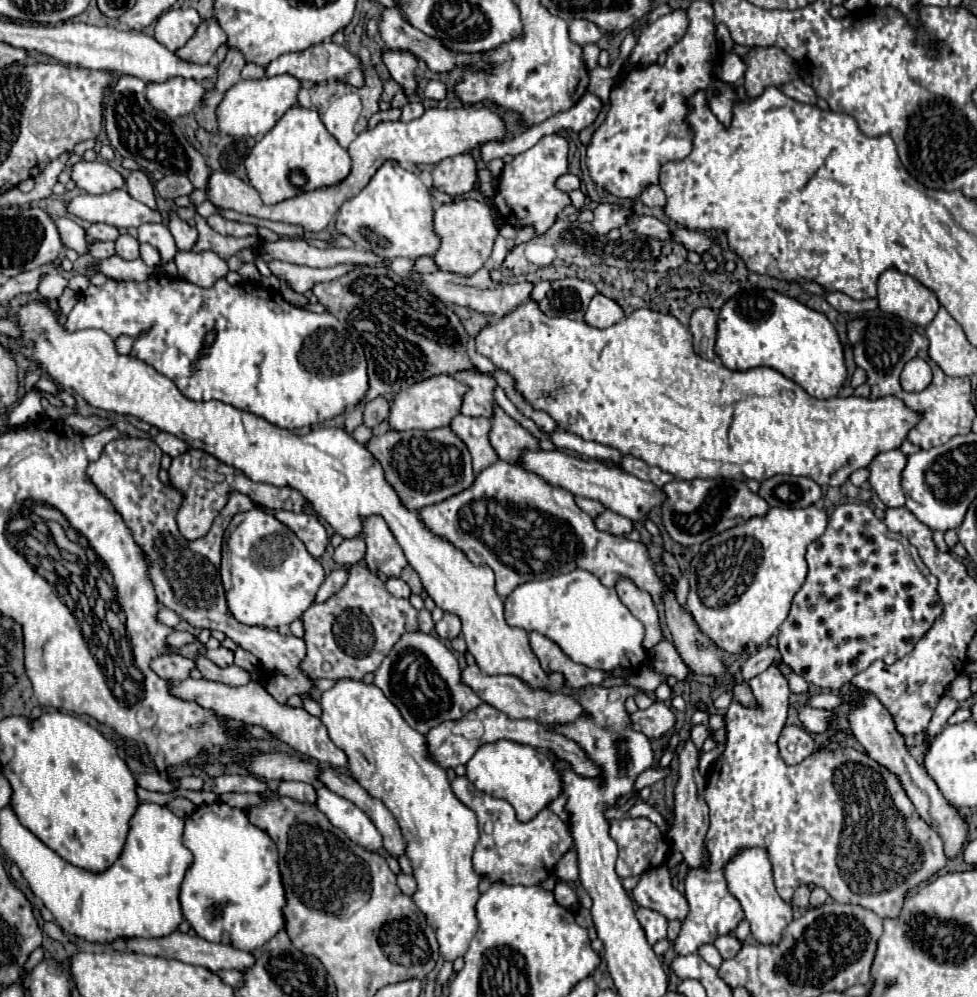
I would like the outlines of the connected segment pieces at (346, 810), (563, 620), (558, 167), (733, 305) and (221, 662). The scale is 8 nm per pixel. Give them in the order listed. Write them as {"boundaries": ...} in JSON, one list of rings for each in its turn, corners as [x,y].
{"boundaries":[[[[319,788],[317,806],[331,820],[331,824],[339,826],[339,830],[343,830],[347,838],[351,838],[355,844],[371,852],[379,852],[383,848],[383,838],[379,830],[369,820],[369,816],[353,802],[333,794],[329,788]]],[[[581,568],[517,586],[505,600],[505,618],[509,626],[547,636],[573,662],[587,668],[605,672],[623,668],[637,672],[649,658],[643,648],[643,624],[627,610],[627,606],[623,606],[615,588],[603,586],[599,578]]],[[[543,136],[531,150],[517,154],[511,164],[505,164],[499,184],[495,188],[493,206],[503,224],[511,224],[517,228],[535,228],[535,236],[545,234],[559,218],[571,198],[567,192],[561,192],[555,182],[559,176],[567,172],[567,152],[569,144],[561,136]]],[[[749,290],[725,302],[719,314],[715,352],[729,370],[767,366],[797,382],[815,398],[833,398],[847,380],[843,346],[825,314],[775,290]]],[[[217,648],[217,650],[207,650],[207,658],[215,662],[219,668],[227,668],[233,664],[233,652],[227,648]]]]}

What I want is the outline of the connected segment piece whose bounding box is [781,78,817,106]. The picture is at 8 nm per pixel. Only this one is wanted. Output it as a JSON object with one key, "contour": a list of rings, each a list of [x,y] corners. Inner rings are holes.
{"contour":[[[793,80],[793,82],[789,82],[789,84],[785,84],[785,86],[781,86],[781,90],[783,90],[783,94],[787,94],[789,98],[793,98],[793,100],[797,100],[797,102],[803,102],[803,104],[811,104],[811,106],[815,106],[817,104],[817,94],[815,94],[815,90],[809,86],[809,84],[805,84],[803,80]]]}

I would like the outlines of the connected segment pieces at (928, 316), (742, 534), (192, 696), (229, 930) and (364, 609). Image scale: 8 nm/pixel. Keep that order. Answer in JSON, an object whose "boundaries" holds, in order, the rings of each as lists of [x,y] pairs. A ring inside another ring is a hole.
{"boundaries":[[[[895,268],[881,274],[877,290],[879,308],[883,312],[907,318],[913,324],[927,326],[941,308],[937,296],[929,288]]],[[[811,504],[807,508],[771,508],[765,516],[753,516],[707,542],[701,544],[689,568],[689,596],[687,610],[693,614],[699,628],[723,650],[741,654],[747,648],[765,644],[789,614],[793,596],[807,578],[805,548],[817,540],[827,528],[827,514],[823,508]]],[[[187,678],[181,682],[173,682],[171,694],[181,700],[197,702],[205,710],[213,710],[217,716],[235,718],[245,724],[259,724],[259,726],[267,728],[269,732],[273,732],[279,740],[283,740],[285,744],[295,748],[297,752],[307,754],[309,758],[313,758],[317,762],[331,764],[337,768],[345,766],[345,762],[347,762],[347,756],[331,742],[327,728],[323,726],[323,722],[319,718],[307,714],[303,708],[291,708],[287,704],[283,706],[283,704],[275,702],[275,698],[271,694],[267,694],[267,690],[263,690],[261,682],[249,682],[247,686],[229,686],[229,684],[213,682],[213,680],[205,680],[205,678],[199,678],[199,680]]],[[[223,802],[199,806],[185,818],[183,844],[193,852],[195,860],[181,884],[179,902],[185,920],[201,938],[205,936],[209,922],[217,920],[213,930],[215,942],[231,944],[245,952],[255,952],[285,928],[283,908],[287,898],[279,872],[277,846],[267,832],[249,822],[243,810],[231,808]],[[217,900],[221,912],[211,914],[211,904]]],[[[365,564],[349,568],[347,584],[323,604],[313,604],[301,616],[305,624],[307,662],[303,670],[313,680],[317,678],[351,678],[363,680],[365,674],[375,672],[391,646],[407,630],[417,630],[417,610],[405,598],[395,598],[387,592],[385,582],[367,570]]]]}

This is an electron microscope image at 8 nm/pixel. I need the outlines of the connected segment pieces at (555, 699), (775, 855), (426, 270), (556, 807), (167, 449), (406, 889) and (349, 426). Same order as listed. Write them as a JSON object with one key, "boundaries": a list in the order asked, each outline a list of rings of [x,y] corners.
{"boundaries":[[[[473,664],[463,670],[463,682],[467,682],[483,702],[505,712],[509,718],[531,718],[541,724],[555,726],[555,724],[571,724],[577,722],[581,716],[585,716],[583,706],[573,696],[567,696],[563,692],[549,692],[547,688],[533,688],[513,674],[487,676],[479,670],[477,664]]],[[[769,666],[763,674],[751,678],[749,686],[759,702],[759,708],[743,708],[741,704],[731,702],[725,714],[727,748],[707,772],[705,802],[709,804],[711,818],[707,832],[709,870],[687,872],[685,898],[689,902],[689,914],[681,922],[679,936],[671,942],[675,954],[679,956],[697,952],[701,944],[713,942],[717,934],[731,934],[741,922],[743,910],[729,894],[723,878],[725,862],[741,848],[767,848],[777,892],[787,904],[801,884],[813,882],[815,886],[825,888],[835,902],[859,904],[873,910],[879,918],[899,918],[907,894],[947,864],[941,838],[919,818],[905,790],[899,786],[899,780],[867,754],[857,752],[855,748],[819,750],[797,766],[785,764],[777,748],[777,738],[785,726],[789,710],[791,692],[787,680],[775,666]]],[[[423,256],[423,258],[419,258],[419,260],[415,260],[415,268],[419,270],[419,272],[423,272],[423,274],[431,274],[431,272],[437,272],[437,264],[435,264],[435,260],[433,258],[429,258],[429,256]]],[[[561,794],[555,802],[551,802],[551,806],[549,806],[549,808],[551,808],[551,810],[553,810],[553,812],[555,812],[555,814],[557,814],[557,816],[559,816],[567,826],[569,826],[569,818],[571,818],[571,814],[567,812],[567,808],[565,808],[565,806],[567,806],[567,798]]],[[[159,432],[159,436],[155,438],[155,442],[157,442],[157,446],[159,446],[165,454],[169,454],[171,458],[177,458],[177,456],[185,454],[187,450],[191,450],[191,446],[189,446],[187,442],[179,440],[179,438],[175,438],[173,434],[167,434],[167,432]]],[[[399,874],[397,876],[397,886],[403,890],[403,894],[411,896],[417,892],[417,882],[413,876],[407,876],[407,874]]],[[[359,404],[357,408],[353,408],[353,410],[349,410],[349,412],[345,414],[345,430],[347,430],[349,434],[353,434],[355,428],[363,424],[363,416],[361,416],[361,412],[363,412],[363,408],[361,408],[361,404]]]]}

